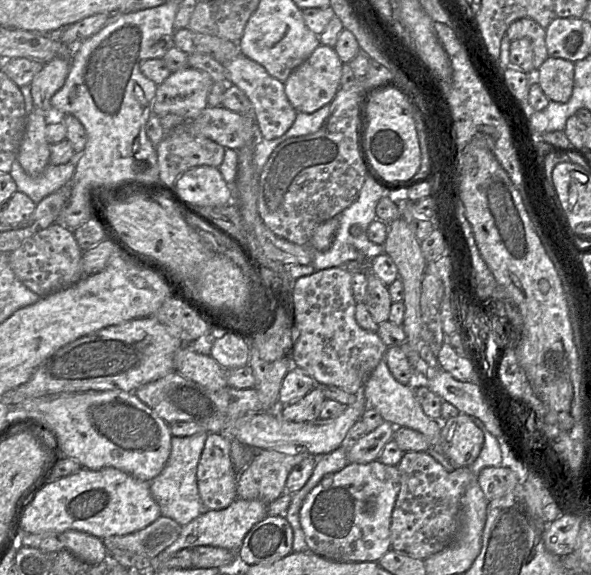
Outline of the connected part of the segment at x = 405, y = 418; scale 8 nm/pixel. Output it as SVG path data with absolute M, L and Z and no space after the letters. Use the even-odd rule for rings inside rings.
M385 359L381 360L371 373L363 386L361 396L365 399L368 407L372 407L380 413L384 421L390 422L396 427L407 427L418 431L428 438L432 448L439 448L441 421L425 415L413 387L398 382L391 374Z

